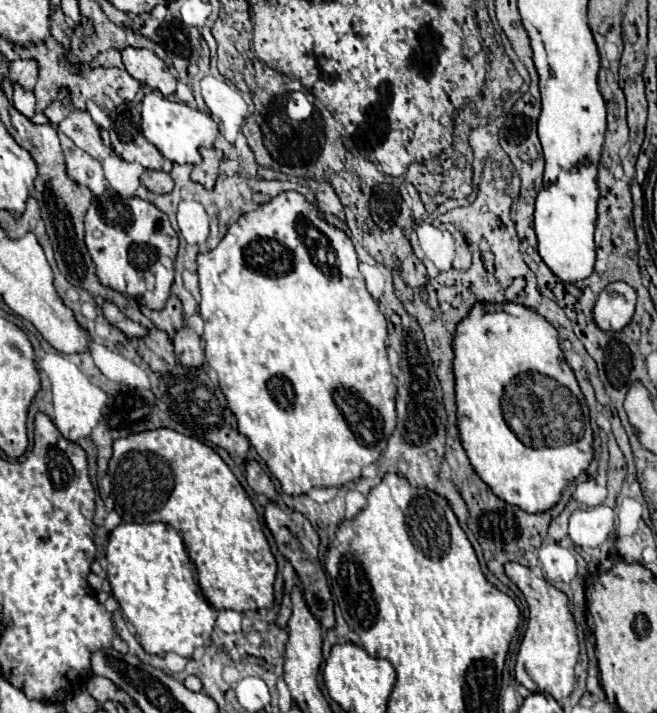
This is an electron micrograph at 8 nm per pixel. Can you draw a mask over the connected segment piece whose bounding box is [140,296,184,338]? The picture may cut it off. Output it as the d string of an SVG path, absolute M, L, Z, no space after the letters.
M170 296L168 302L166 302L166 308L156 312L156 310L150 310L146 306L140 306L142 314L146 318L150 318L158 330L164 330L170 338L174 338L174 334L184 326L184 316L182 316L182 302L176 298L176 296Z

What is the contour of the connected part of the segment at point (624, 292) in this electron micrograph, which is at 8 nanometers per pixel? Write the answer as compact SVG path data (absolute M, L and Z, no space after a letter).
M612 282L608 284L594 306L594 320L602 330L618 332L622 330L632 314L634 314L634 302L636 292L626 282Z

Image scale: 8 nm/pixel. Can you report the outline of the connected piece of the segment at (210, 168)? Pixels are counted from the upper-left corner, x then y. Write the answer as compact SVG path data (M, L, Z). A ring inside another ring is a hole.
M200 148L200 154L202 154L202 162L194 166L192 170L192 180L194 182L200 182L206 190L210 190L220 174L220 158L222 158L222 152L216 150L216 148Z

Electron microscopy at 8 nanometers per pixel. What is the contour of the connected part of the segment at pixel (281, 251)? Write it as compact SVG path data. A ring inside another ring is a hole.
M282 192L282 194L274 196L270 202L260 204L256 210L242 214L242 216L228 228L226 236L220 240L220 244L218 244L214 250L210 250L210 252L206 252L206 254L198 254L200 316L202 316L202 320L204 320L204 334L202 334L202 338L204 338L204 344L206 344L206 346L204 346L204 350L206 350L206 362L208 362L208 366L218 374L220 388L222 388L224 396L228 398L228 406L230 406L230 410L234 412L234 416L236 416L236 420L238 420L238 430L250 440L250 444L256 448L256 452L260 454L260 458L268 464L270 472L280 480L284 492L286 492L286 494L292 494L292 496L296 496L296 494L306 494L312 486L344 486L344 484L348 484L348 482L358 480L362 468L368 466L368 464L372 464L372 462L376 462L376 460L380 458L382 448L386 448L386 442L388 442L388 438L390 438L390 434L394 432L394 426L396 426L396 406L394 406L394 404L396 404L396 382L394 382L394 376L392 376L392 370L390 370L390 362L388 362L388 358L386 358L386 318L384 318L384 314L380 312L378 302L376 302L376 300L370 296L370 292L366 290L364 278L362 278L362 274L360 274L360 270L358 270L358 256L356 256L356 250L354 250L352 240L346 236L346 232L342 232L340 228L336 228L336 226L332 226L332 224L328 224L328 236L326 236L326 234L322 232L322 228L320 228L322 222L324 222L324 220L320 220L320 216L314 212L312 204L310 204L302 194L298 194L298 192Z

